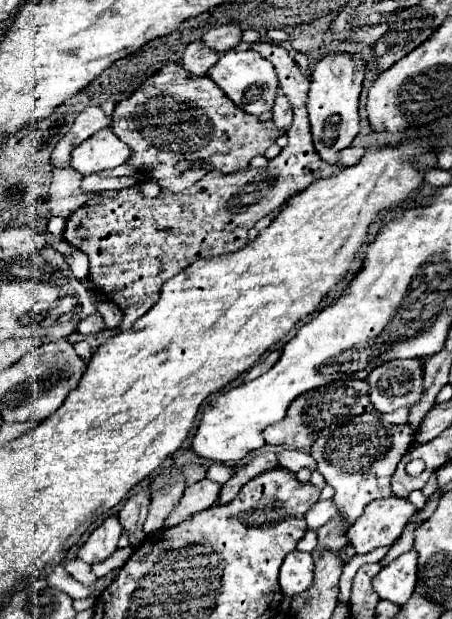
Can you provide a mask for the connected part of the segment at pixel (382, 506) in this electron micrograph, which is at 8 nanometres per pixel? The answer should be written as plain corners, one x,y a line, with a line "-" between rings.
391,496
385,500
373,500
367,504
357,522
347,530
347,538
357,554
391,546
415,512
417,508
405,498

